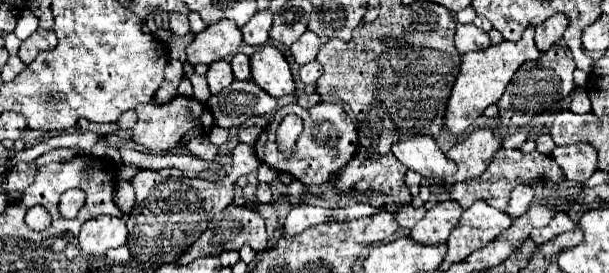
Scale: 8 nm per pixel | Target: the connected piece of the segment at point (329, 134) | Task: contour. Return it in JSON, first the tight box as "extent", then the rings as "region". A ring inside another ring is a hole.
{"extent":[252,101,358,185],"region":[[[322,101],[322,103],[318,103],[318,105],[310,107],[310,109],[302,109],[298,103],[290,103],[290,105],[284,105],[280,109],[280,113],[274,115],[272,123],[262,129],[260,137],[256,139],[256,143],[252,147],[254,147],[256,157],[260,161],[264,161],[268,167],[272,167],[272,169],[276,169],[280,173],[290,173],[298,181],[302,181],[304,185],[322,185],[340,167],[344,167],[352,159],[352,155],[356,151],[356,139],[358,139],[356,125],[348,117],[348,113],[344,111],[344,107],[340,103],[326,103],[326,101]],[[288,113],[296,113],[304,121],[304,131],[300,133],[300,137],[296,141],[296,155],[292,155],[290,159],[282,157],[274,149],[274,131],[278,127],[278,123],[282,121],[282,117],[288,115]]]}

